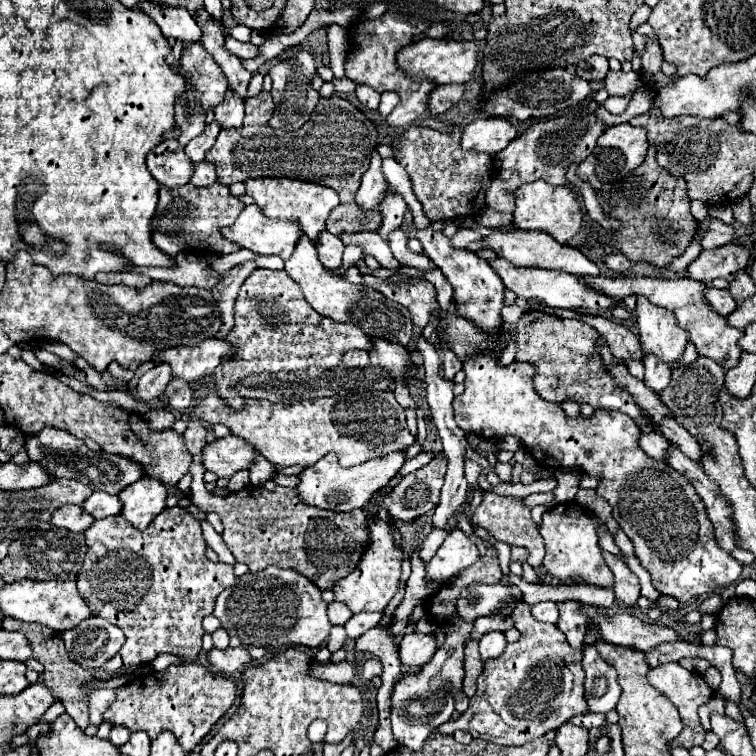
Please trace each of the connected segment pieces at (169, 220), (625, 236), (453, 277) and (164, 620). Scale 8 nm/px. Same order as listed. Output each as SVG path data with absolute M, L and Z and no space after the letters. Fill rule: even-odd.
M214 182L206 188L196 188L192 184L176 188L160 186L160 200L156 216L152 220L152 240L170 256L176 256L178 252L196 252L204 256L224 256L238 252L242 246L236 242L228 242L220 234L220 228L234 224L242 208L244 204L230 194L228 186L220 182Z
M650 144L644 162L626 176L620 188L610 192L610 198L600 194L596 196L604 216L620 220L618 230L600 228L600 224L596 224L598 238L604 246L622 252L632 262L648 262L652 266L664 268L672 258L684 254L698 234L698 222L690 214L688 186L682 176L670 174L656 162L656 144Z
M432 228L426 230L410 230L410 236L418 236L418 240L424 246L424 252L434 264L444 272L448 282L454 288L454 312L466 320L470 320L482 334L490 338L500 338L502 336L502 308L504 308L504 284L500 276L488 266L486 260L478 258L470 250L460 250L450 246L448 238L442 232L434 232Z
M176 506L160 512L144 532L136 532L132 526L124 524L120 516L110 516L96 520L84 536L88 550L82 570L76 576L78 592L92 616L100 616L124 630L126 642L120 648L124 668L132 670L140 664L150 664L160 654L174 654L184 658L184 662L194 660L202 650L202 618L212 612L216 596L236 582L232 566L206 558L206 540L202 538L198 520L188 510Z

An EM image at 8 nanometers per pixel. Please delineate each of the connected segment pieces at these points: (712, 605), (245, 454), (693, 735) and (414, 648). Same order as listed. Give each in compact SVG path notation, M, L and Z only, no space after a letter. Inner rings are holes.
M712 594L711 597L707 598L699 607L699 610L703 615L705 614L713 614L718 612L721 607L724 605L722 598L718 594ZM720 597L720 599L719 599ZM720 602L720 603L719 603Z
M224 436L202 448L202 466L220 478L230 478L234 472L248 468L256 450L236 436Z
M670 662L670 664L662 664L662 666L656 666L648 672L648 682L658 690L658 692L664 692L664 696L678 708L680 712L680 718L682 718L682 732L668 742L670 750L682 746L682 748L692 748L692 746L700 746L702 740L704 740L704 730L702 730L702 724L700 724L700 718L698 718L698 708L702 704L706 704L712 696L714 696L714 690L704 682L702 676L696 676L696 672L688 672L684 670L678 662Z
M418 632L404 634L400 640L400 646L398 646L400 662L404 666L414 666L414 668L430 662L434 652L436 652L434 638L428 634L418 634Z

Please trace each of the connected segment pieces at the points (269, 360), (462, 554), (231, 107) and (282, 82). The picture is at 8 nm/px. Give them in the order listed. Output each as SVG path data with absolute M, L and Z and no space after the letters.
M256 268L242 284L234 304L236 324L228 334L228 342L236 348L236 362L226 372L214 372L216 394L234 410L246 406L246 398L238 392L238 382L250 374L271 371L278 373L306 368L307 364L320 362L324 368L334 368L342 362L344 352L360 348L370 350L372 340L352 324L340 324L318 314L302 296L298 284L284 270Z
M456 528L438 548L434 558L426 564L426 580L442 584L458 572L462 572L464 568L472 566L478 558L478 548L460 528Z
M228 90L228 96L224 98L224 104L214 108L216 114L216 122L220 124L220 128L240 128L242 120L244 120L244 100L240 100L240 96L236 96L232 90Z
M302 50L302 58L288 58L288 60L280 60L274 68L270 68L270 78L274 80L274 86L270 90L272 98L274 98L274 114L270 118L270 126L272 128L280 128L286 132L298 130L308 116L312 114L320 94L312 88L312 78L316 76L316 64L314 64L314 56L308 50Z

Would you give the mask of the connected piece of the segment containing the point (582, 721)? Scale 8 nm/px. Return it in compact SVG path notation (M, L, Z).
M582 714L572 717L569 721L577 726L585 727L587 729L600 728L606 725L604 714Z

